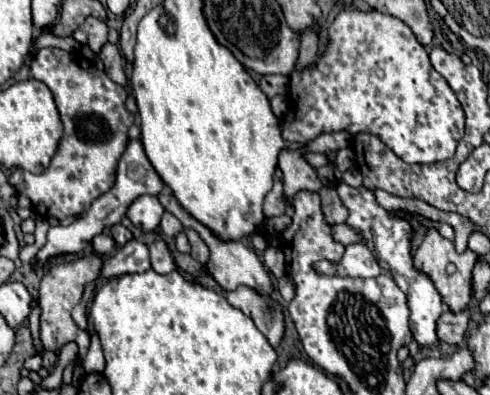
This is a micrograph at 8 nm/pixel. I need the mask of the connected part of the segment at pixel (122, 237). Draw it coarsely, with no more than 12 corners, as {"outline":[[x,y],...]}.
{"outline":[[114,225],[112,231],[114,241],[120,247],[132,239],[124,225]]}

